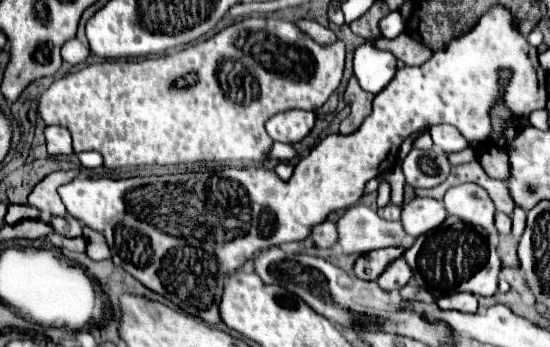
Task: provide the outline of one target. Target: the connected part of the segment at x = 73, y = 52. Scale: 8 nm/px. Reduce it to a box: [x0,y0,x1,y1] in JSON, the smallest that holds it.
[61,37,89,66]

